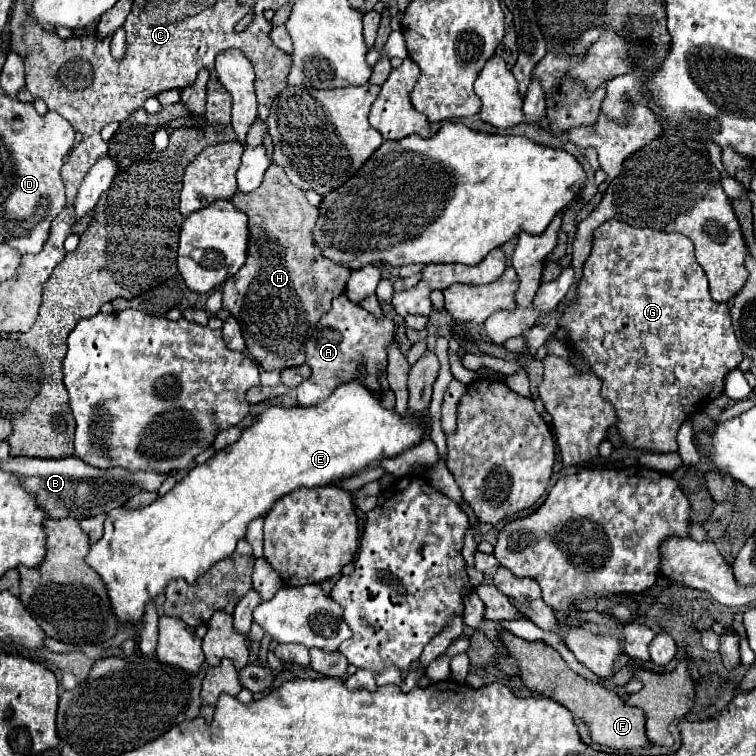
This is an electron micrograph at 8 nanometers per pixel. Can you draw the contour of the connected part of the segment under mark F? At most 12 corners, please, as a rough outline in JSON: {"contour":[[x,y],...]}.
{"contour":[[501,636],[531,692],[613,750],[651,746],[645,712],[543,642]]}

